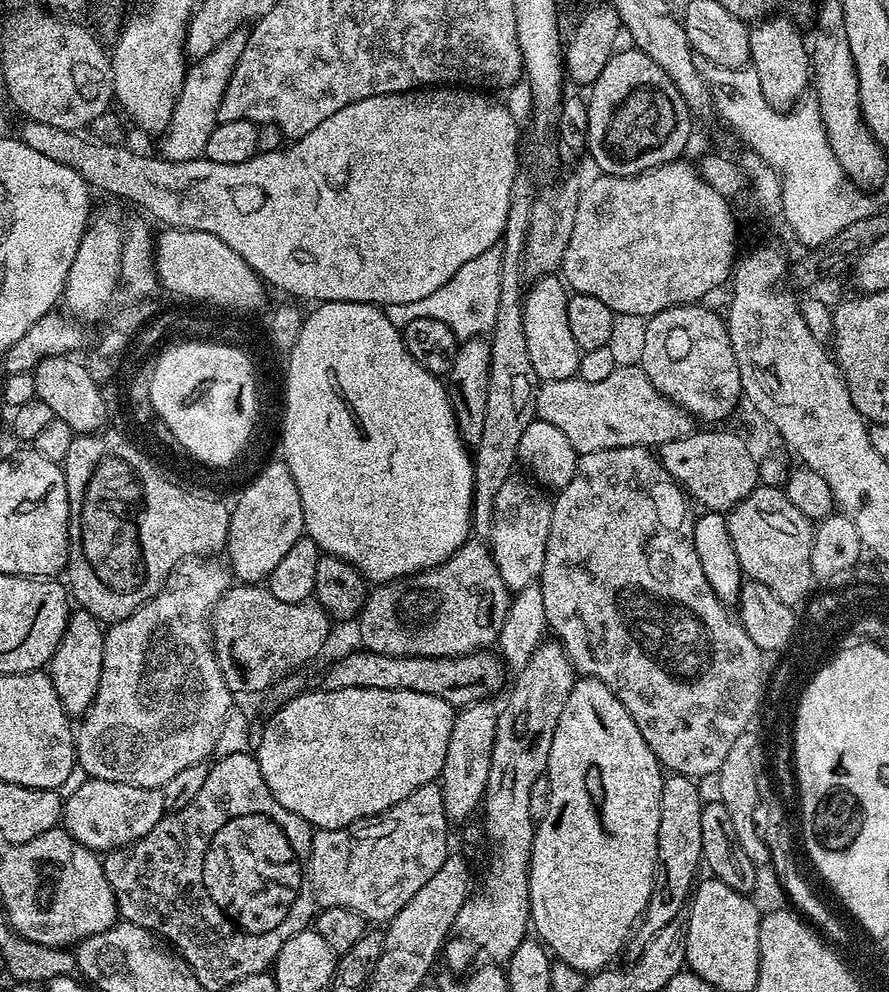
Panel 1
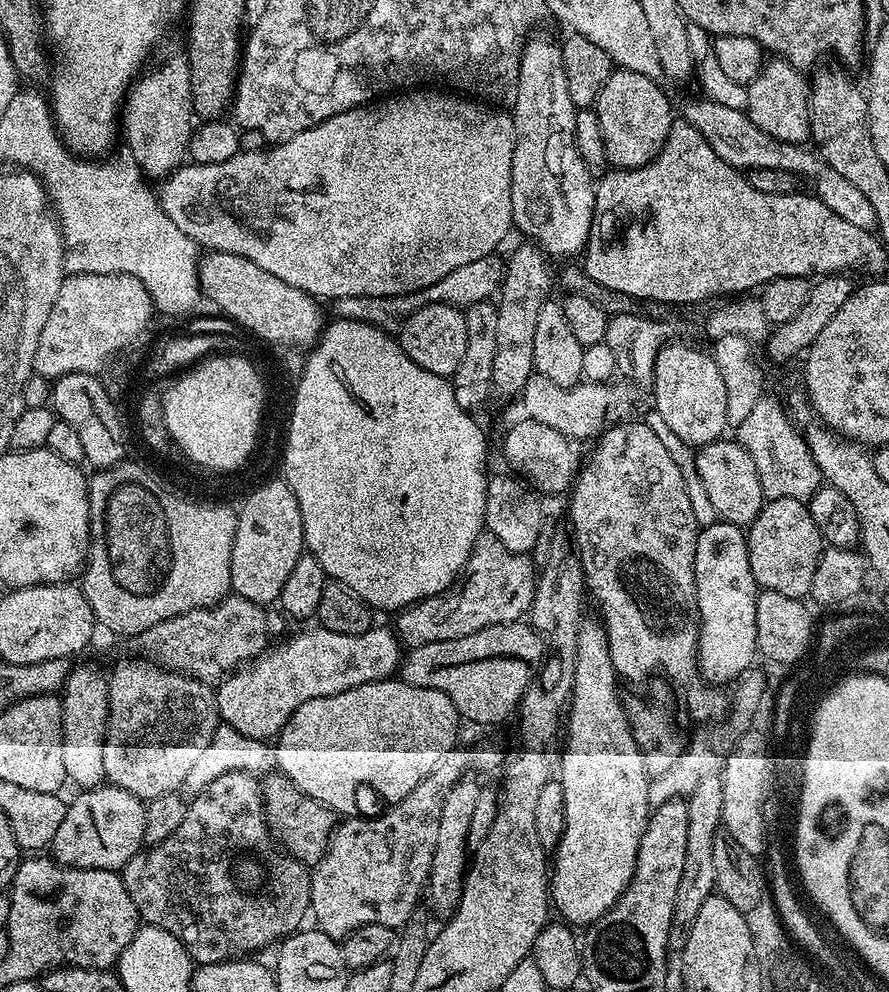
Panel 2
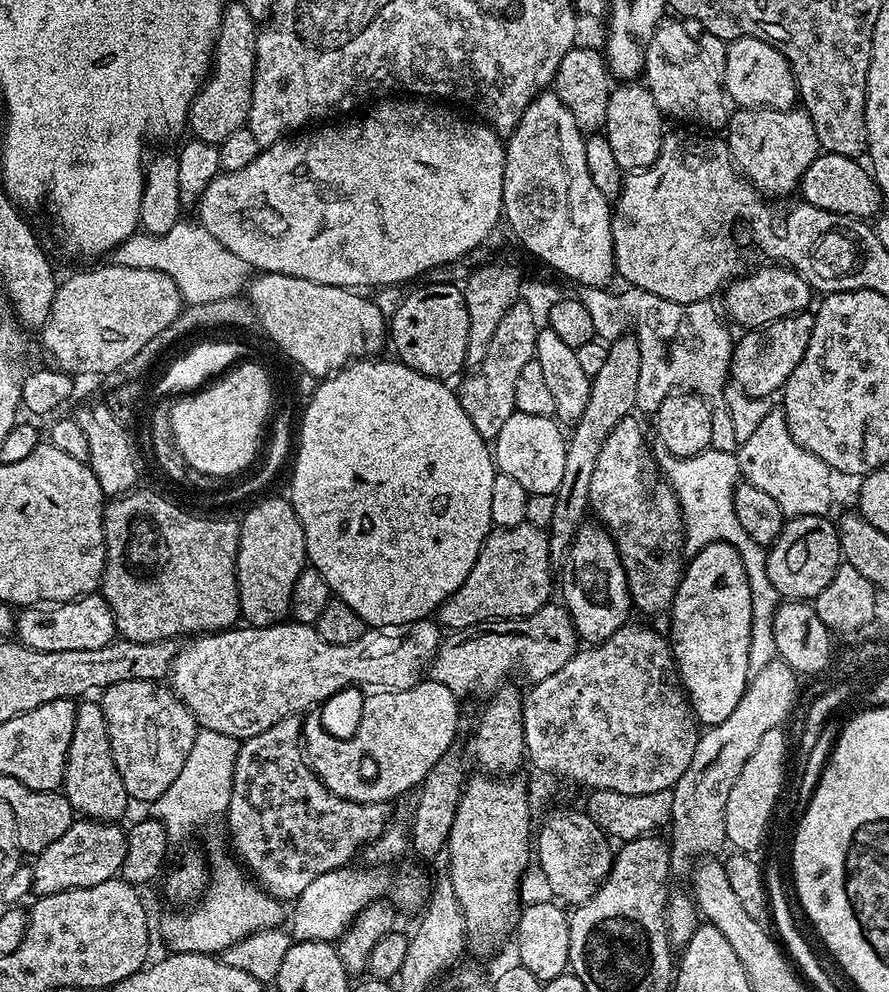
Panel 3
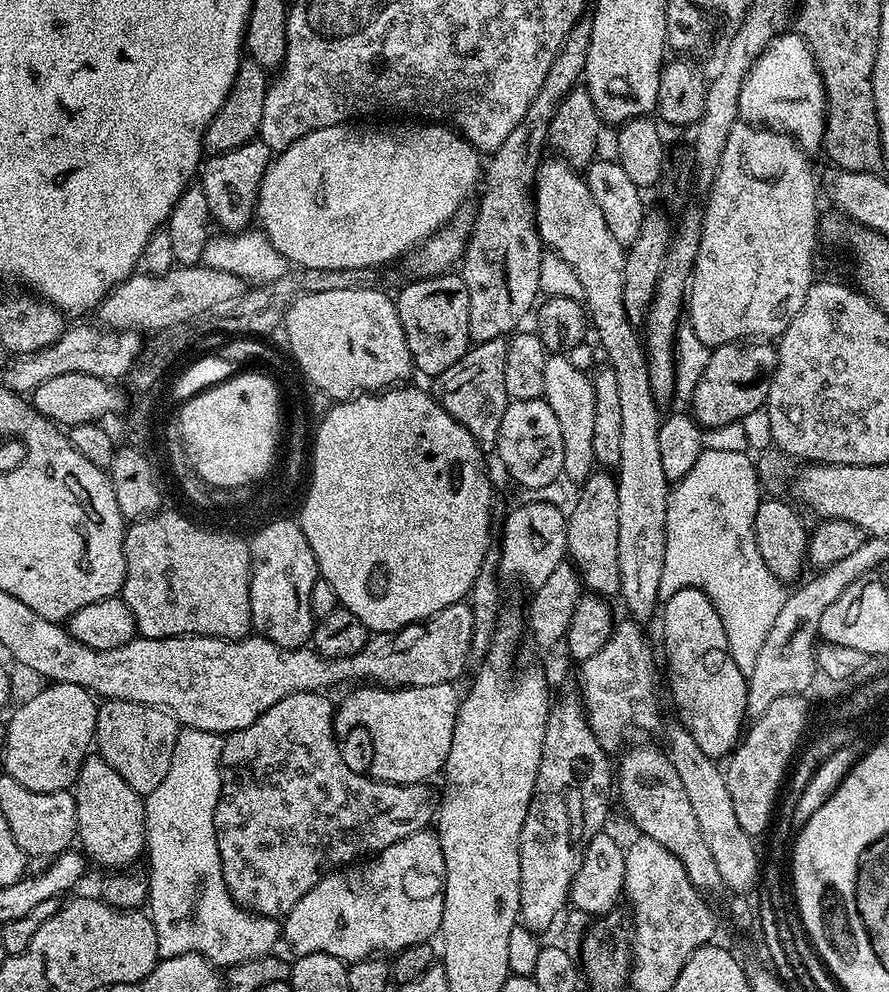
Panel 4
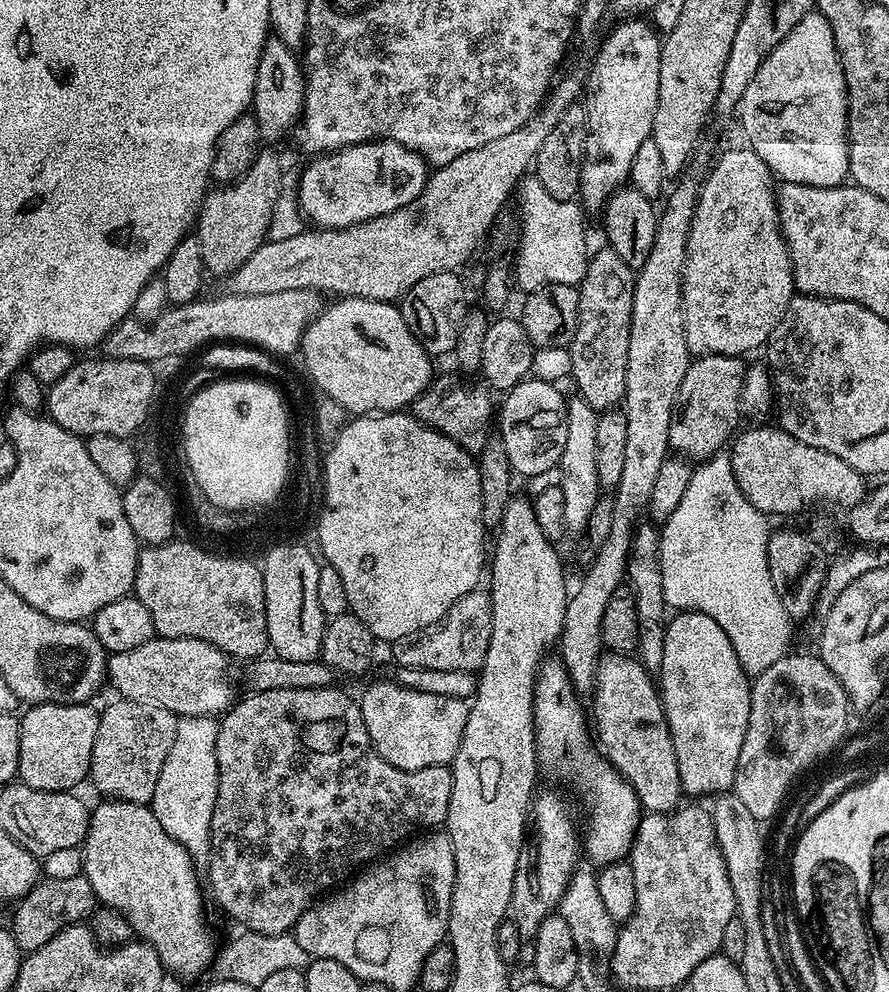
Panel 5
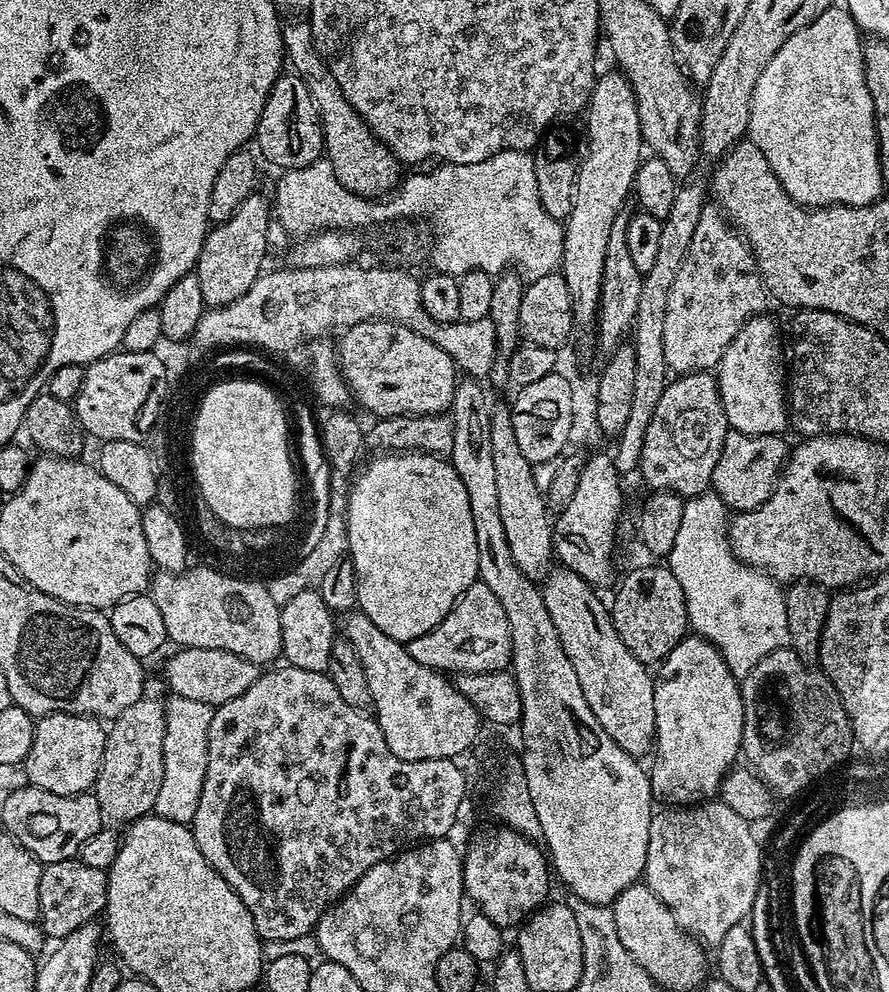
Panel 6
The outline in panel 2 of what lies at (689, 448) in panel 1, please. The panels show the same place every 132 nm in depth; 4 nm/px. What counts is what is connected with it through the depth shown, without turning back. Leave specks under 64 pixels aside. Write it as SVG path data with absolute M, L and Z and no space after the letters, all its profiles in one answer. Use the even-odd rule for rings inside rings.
M721 438L703 445L696 452L696 469L717 517L728 524L751 526L764 508L766 499L759 481L754 459L735 439Z

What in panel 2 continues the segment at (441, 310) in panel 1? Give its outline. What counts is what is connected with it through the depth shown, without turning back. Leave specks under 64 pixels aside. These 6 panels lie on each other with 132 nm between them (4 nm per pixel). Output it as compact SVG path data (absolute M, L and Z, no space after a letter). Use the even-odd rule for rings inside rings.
M499 255L483 256L477 258L475 262L466 262L466 266L458 266L458 270L454 270L450 274L446 274L446 278L442 278L438 282L434 282L434 286L426 286L417 292L407 292L401 296L347 296L346 298L338 298L331 301L332 316L338 320L357 320L358 322L366 322L375 328L385 330L396 330L403 325L404 321L416 313L422 306L427 304L455 304L457 306L467 306L477 304L483 300L492 300L493 297L501 291L504 283L504 265L503 259L499 260Z

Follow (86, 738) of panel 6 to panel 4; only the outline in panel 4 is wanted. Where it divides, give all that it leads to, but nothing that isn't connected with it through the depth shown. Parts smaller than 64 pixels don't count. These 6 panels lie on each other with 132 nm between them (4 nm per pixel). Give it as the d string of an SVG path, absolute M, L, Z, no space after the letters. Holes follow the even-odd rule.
M52 682L44 687L48 688L34 693L8 720L3 771L26 790L67 792L75 785L82 762L93 751L98 700L77 684Z

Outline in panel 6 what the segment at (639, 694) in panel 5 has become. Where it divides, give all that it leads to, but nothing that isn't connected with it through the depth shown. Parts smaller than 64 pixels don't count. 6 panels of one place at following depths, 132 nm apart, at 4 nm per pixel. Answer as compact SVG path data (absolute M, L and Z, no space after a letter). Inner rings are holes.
M556 566L543 577L542 591L546 610L550 610L550 622L554 622L554 630L558 630L562 650L566 650L566 658L570 658L570 663L574 665L574 674L578 674L586 706L594 710L594 718L598 718L602 730L606 730L606 734L610 734L610 738L614 738L614 742L618 742L626 754L635 758L647 757L653 751L656 738L653 673L641 660L634 658L630 650L626 650L626 642L622 642L622 638L618 638L618 630L614 630L609 605L596 597L597 589L593 585L568 568Z

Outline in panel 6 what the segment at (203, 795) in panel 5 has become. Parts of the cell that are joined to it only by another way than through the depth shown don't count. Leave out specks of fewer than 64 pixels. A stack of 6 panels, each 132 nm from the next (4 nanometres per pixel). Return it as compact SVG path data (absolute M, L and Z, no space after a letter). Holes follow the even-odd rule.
M169 695L167 699L163 701L166 732L162 738L162 790L158 790L154 812L170 822L191 825L194 810L198 810L198 798L202 798L202 782L206 782L206 746L214 708L206 702L194 702L194 698Z

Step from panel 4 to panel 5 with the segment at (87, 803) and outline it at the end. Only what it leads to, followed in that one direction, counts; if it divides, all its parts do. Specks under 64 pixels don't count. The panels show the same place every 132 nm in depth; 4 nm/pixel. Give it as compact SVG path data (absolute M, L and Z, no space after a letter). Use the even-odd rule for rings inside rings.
M105 799L104 804L91 809L88 818L88 833L84 835L83 876L94 886L97 901L105 908L121 912L130 922L133 933L149 944L158 954L165 969L176 976L200 976L209 971L214 959L212 936L204 921L204 896L200 893L202 882L196 878L197 865L192 856L174 838L162 830L151 807L125 800Z

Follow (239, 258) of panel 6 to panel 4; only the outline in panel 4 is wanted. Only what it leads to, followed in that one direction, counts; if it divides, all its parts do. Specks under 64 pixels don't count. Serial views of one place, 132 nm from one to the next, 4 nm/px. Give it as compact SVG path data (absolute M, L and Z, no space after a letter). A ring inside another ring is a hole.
M257 138L238 146L238 150L230 150L217 156L209 155L203 161L198 172L198 187L206 194L212 220L220 223L220 228L225 233L245 231L253 223L256 195L260 192L264 171L273 159L274 153L270 146Z

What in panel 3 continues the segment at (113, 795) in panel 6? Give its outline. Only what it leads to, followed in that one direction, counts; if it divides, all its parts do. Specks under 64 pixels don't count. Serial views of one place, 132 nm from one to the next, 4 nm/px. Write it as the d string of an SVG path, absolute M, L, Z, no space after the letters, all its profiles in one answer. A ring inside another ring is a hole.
M127 680L103 689L98 703L106 714L114 766L122 774L122 786L133 801L157 800L178 778L186 754L194 746L198 731L192 711L176 697L167 683L155 680Z

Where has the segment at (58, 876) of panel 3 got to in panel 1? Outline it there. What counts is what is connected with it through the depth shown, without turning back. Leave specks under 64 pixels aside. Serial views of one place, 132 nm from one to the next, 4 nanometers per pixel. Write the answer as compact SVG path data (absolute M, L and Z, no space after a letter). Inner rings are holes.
M89 778L78 786L78 791L70 794L64 800L64 810L62 813L63 827L77 840L82 842L82 846L91 848L97 854L107 854L118 848L127 848L129 844L136 840L141 840L166 814L164 806L164 794L158 788L143 788L142 786L130 786L126 782L106 782L105 780L93 780Z

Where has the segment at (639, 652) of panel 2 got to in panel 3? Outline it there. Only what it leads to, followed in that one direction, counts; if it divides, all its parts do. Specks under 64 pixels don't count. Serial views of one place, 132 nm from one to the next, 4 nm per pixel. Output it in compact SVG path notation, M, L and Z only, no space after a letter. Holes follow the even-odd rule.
M635 415L622 418L622 422L618 422L618 426L614 426L614 430L610 430L610 434L606 437L606 442L602 442L602 451L598 453L598 463L594 465L594 475L590 481L590 498L588 499L588 506L591 515L609 532L612 536L612 541L616 543L616 550L620 555L620 561L626 572L628 579L628 589L632 595L632 607L637 613L639 612L664 612L667 613L672 606L672 599L676 593L676 588L680 585L680 578L682 575L682 545L684 542L684 523L680 517L680 503L678 498L672 492L672 488L666 482L659 482L660 484L652 484L656 480L657 473L654 471L654 464L648 461L648 446L644 442L644 428L636 421Z

